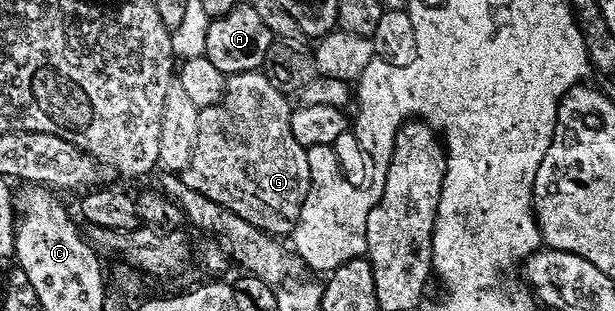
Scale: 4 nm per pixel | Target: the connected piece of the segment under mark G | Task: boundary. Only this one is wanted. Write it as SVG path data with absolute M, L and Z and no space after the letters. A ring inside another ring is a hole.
M260 70L227 75L220 101L201 109L192 165L182 172L184 182L190 184L194 192L222 204L230 212L242 216L242 220L273 236L291 235L311 184L307 149L294 140L290 128L293 107L288 106L288 102L286 95L278 92Z

